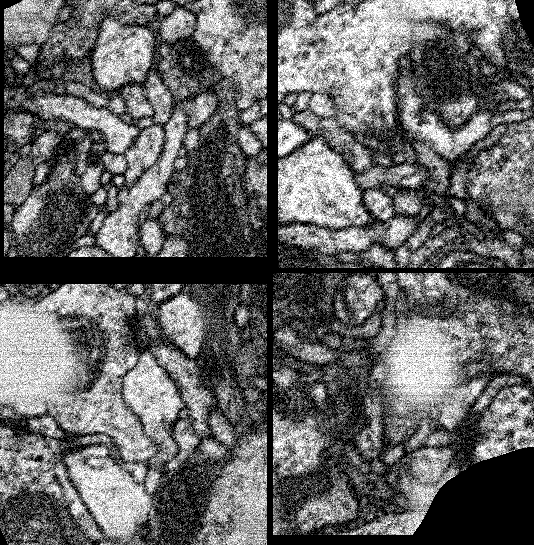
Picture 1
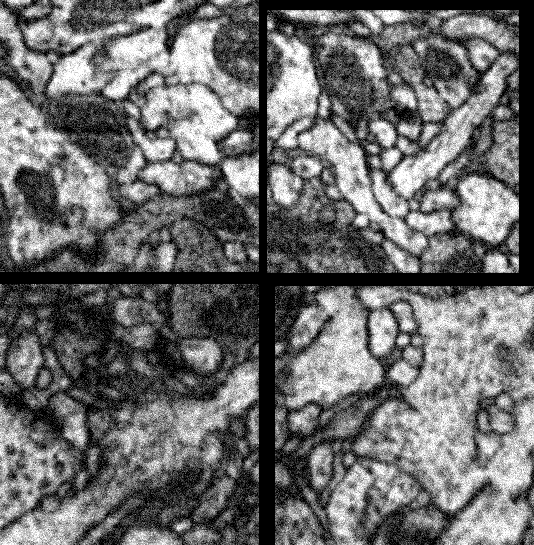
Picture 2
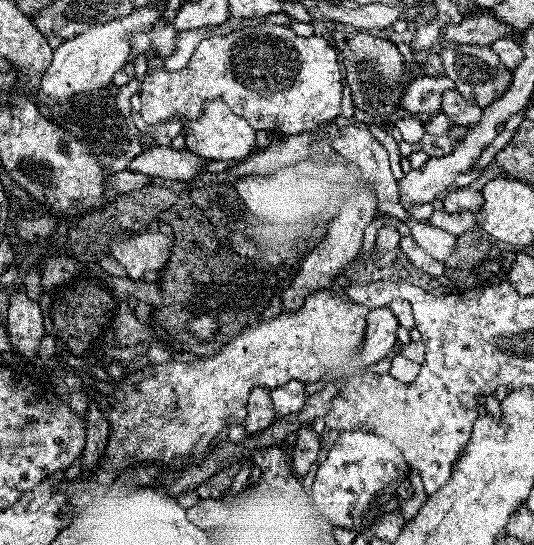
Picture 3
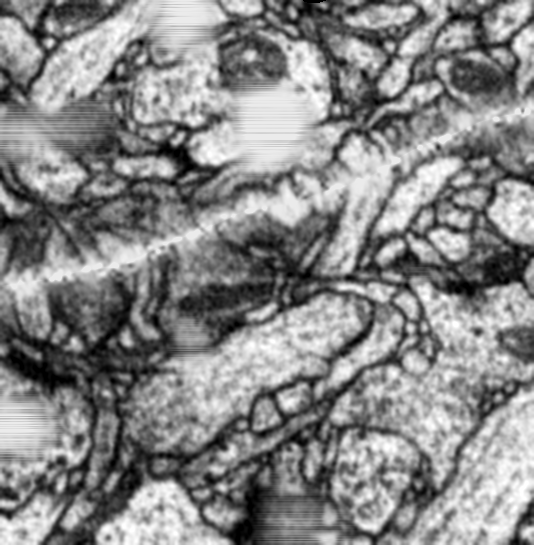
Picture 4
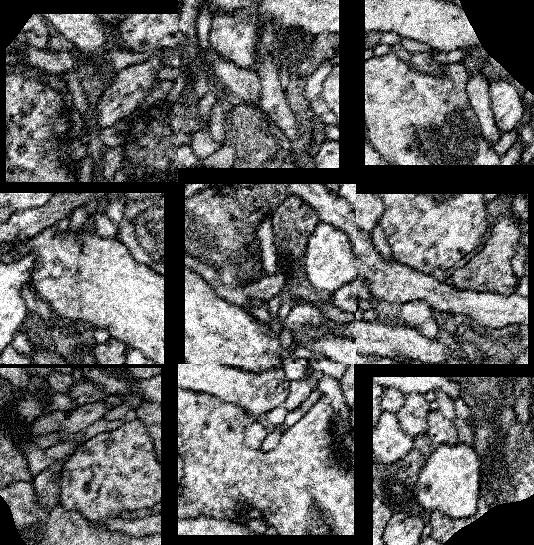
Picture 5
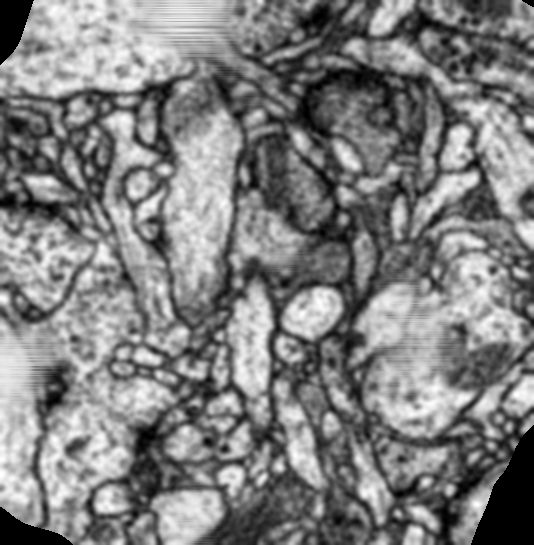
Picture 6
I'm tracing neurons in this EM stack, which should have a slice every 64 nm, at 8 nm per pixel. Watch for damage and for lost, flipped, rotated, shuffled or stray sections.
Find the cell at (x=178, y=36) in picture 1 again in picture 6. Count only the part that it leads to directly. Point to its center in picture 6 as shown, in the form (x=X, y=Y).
(x=112, y=499)

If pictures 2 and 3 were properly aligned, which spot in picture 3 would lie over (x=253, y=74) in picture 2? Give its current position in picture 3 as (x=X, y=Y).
(x=270, y=86)

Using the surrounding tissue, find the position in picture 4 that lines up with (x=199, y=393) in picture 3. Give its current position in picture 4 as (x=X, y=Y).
(x=208, y=390)

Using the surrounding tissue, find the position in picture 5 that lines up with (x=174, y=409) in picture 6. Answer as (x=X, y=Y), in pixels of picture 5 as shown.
(x=333, y=418)

